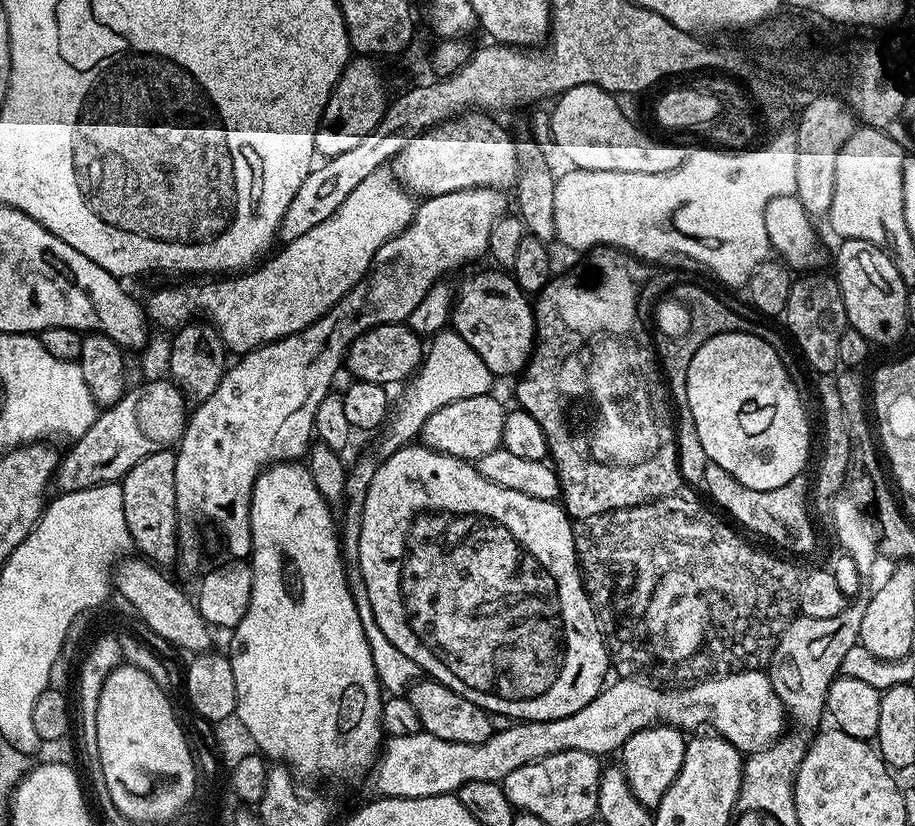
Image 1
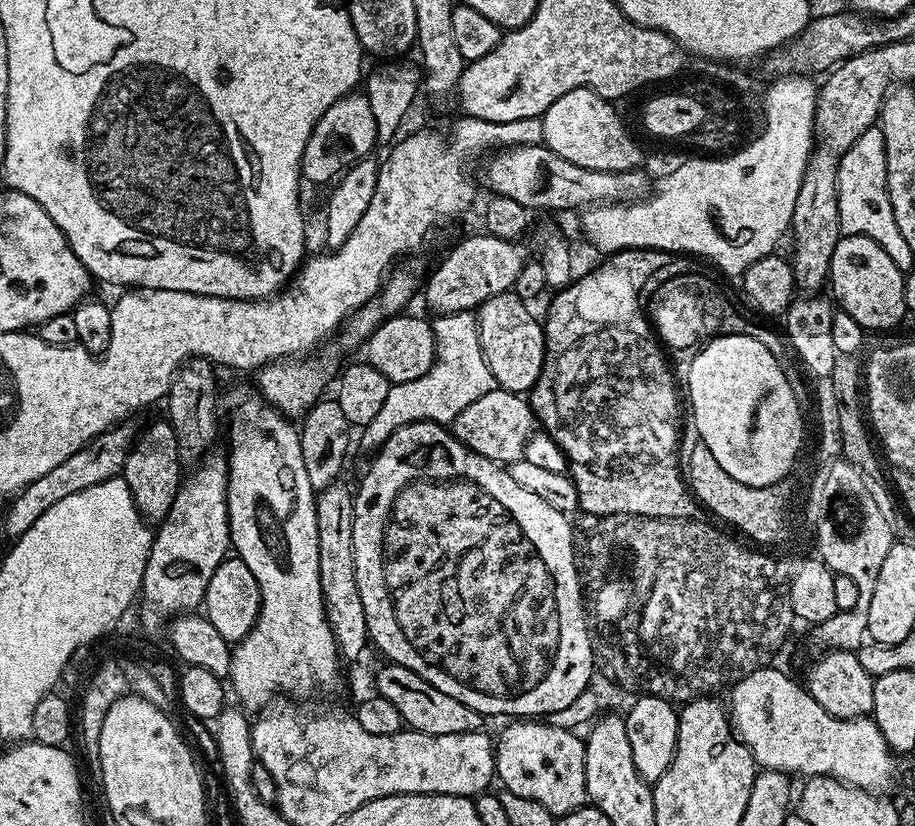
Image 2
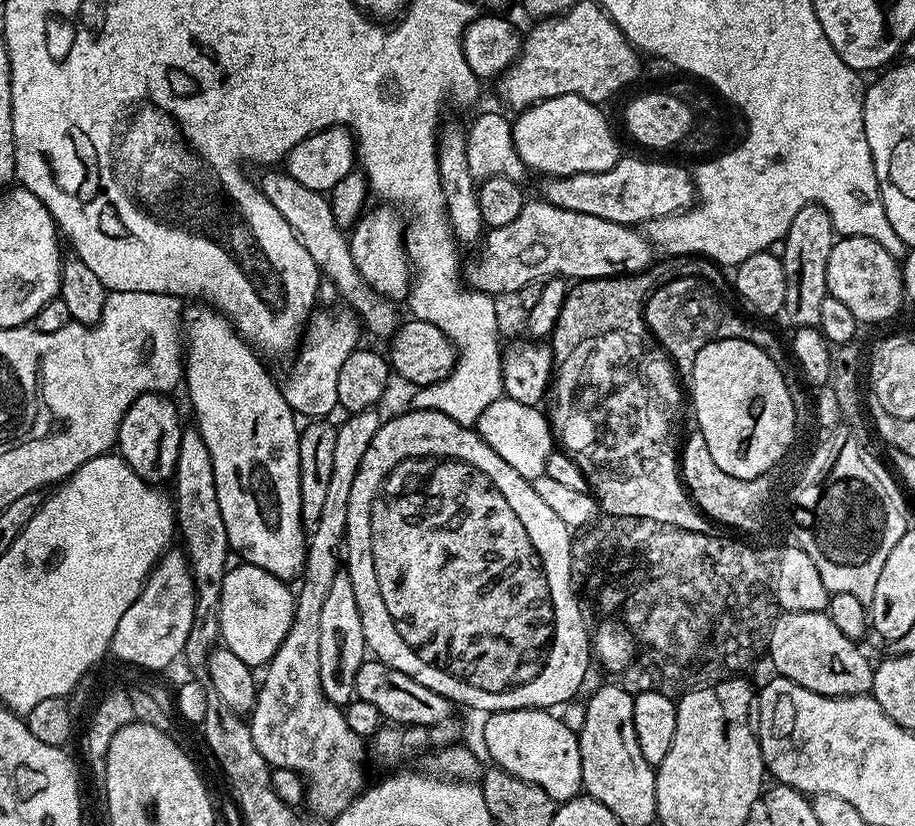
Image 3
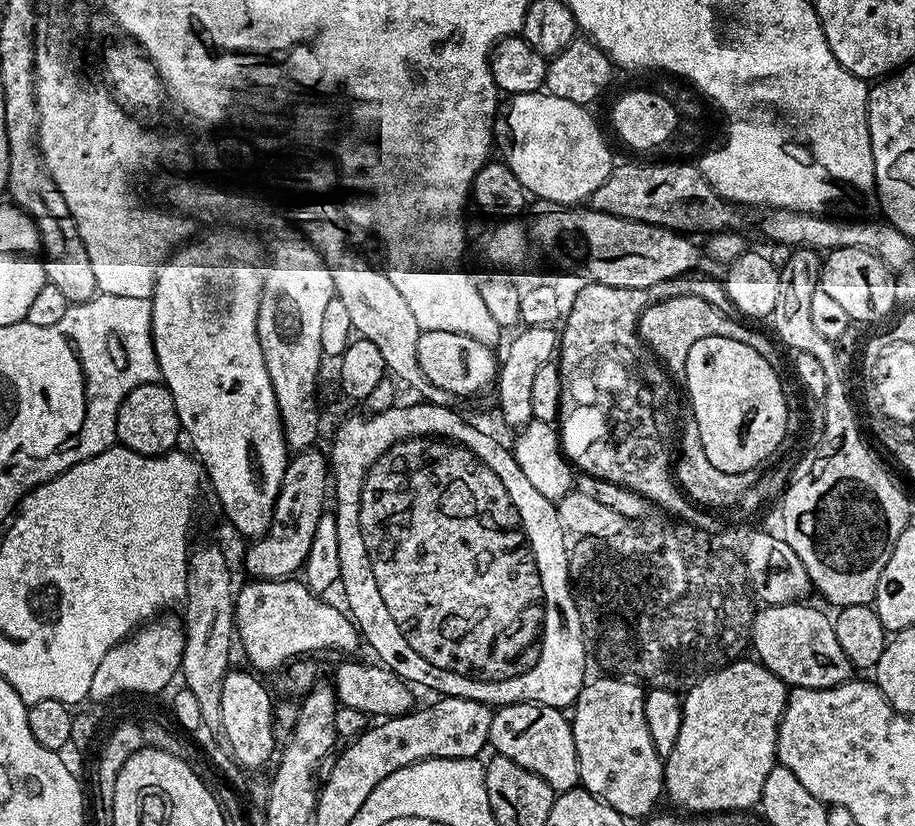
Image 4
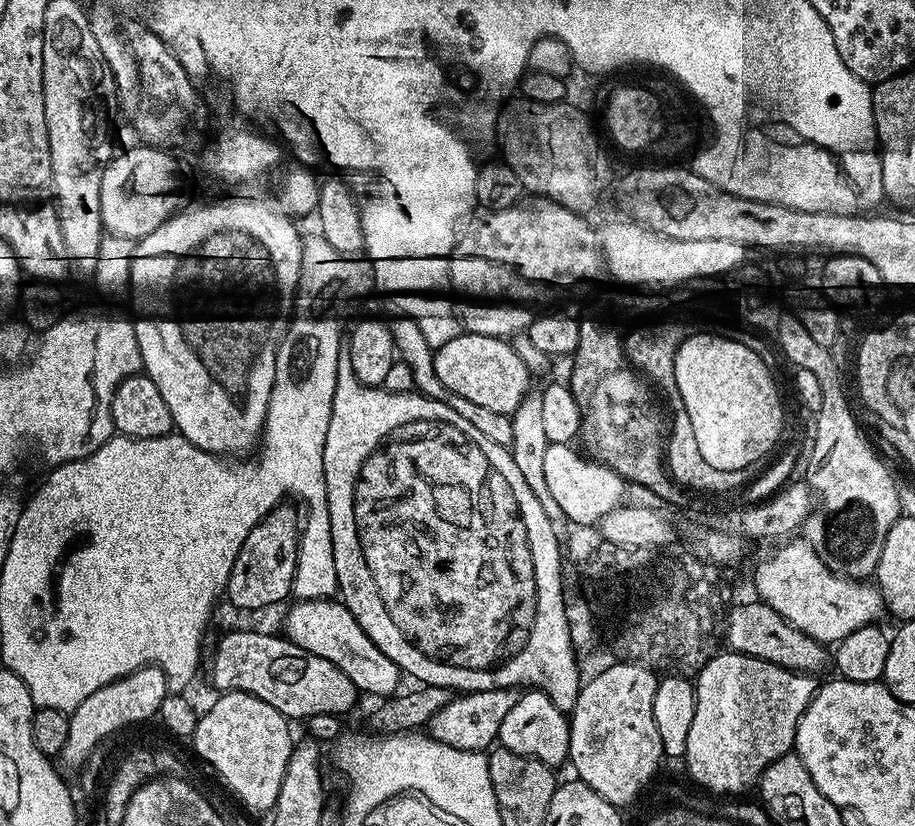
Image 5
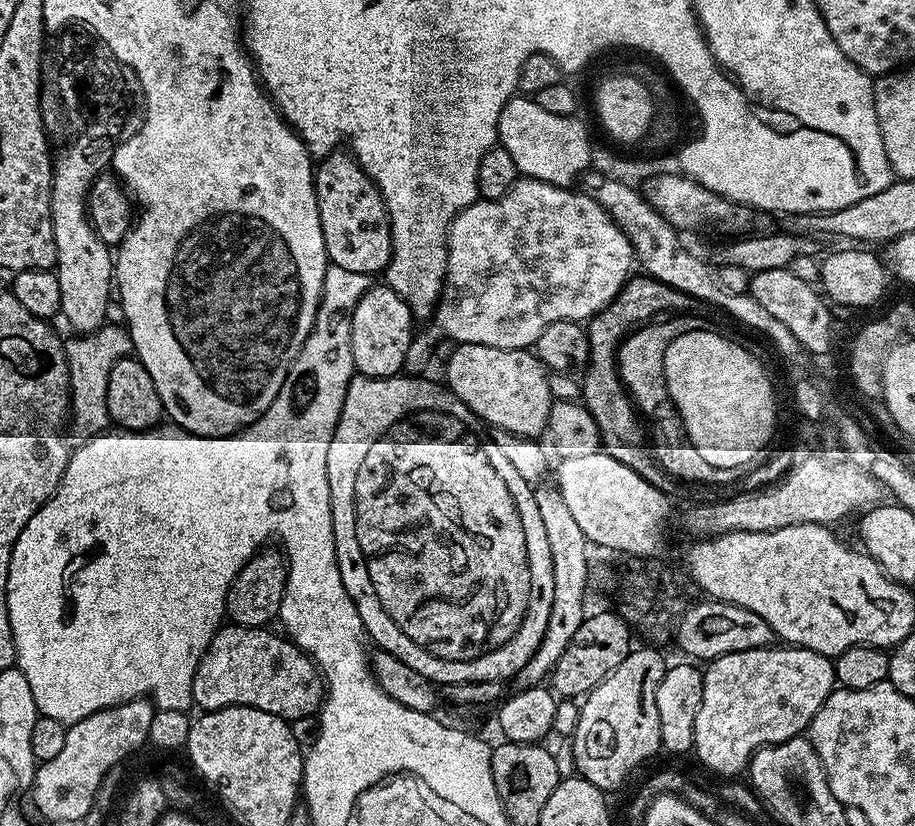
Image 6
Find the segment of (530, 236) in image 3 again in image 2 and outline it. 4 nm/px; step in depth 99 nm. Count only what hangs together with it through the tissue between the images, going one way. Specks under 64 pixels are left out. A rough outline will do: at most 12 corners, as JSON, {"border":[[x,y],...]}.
{"border":[[515,240],[458,241],[422,288],[432,314],[472,312],[515,289]]}

